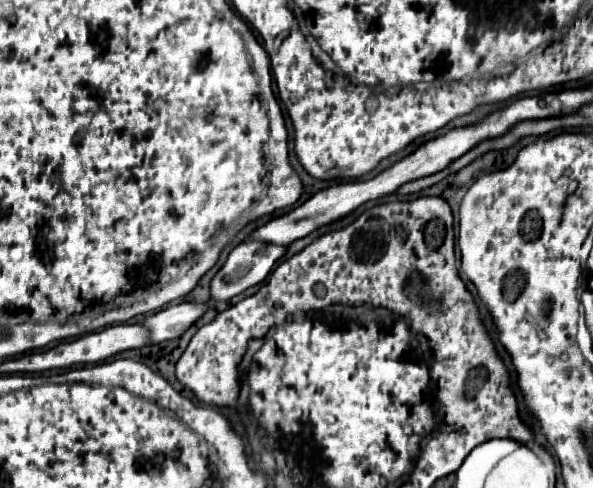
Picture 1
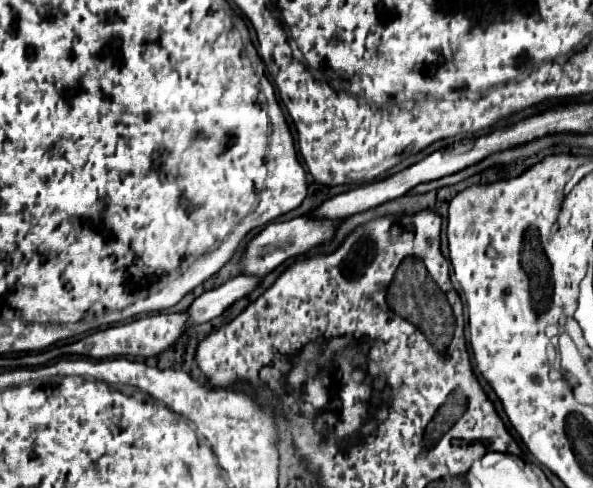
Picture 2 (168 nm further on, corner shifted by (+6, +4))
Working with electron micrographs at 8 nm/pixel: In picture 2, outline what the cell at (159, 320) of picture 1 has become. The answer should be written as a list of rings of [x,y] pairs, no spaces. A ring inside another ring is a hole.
[[[241,274],[237,278],[227,280],[223,286],[209,290],[205,294],[201,294],[189,312],[189,324],[201,324],[201,322],[209,322],[217,316],[221,316],[229,306],[233,306],[237,300],[245,298],[247,294],[251,294],[259,284],[263,282],[263,276],[249,276],[249,274]]]

